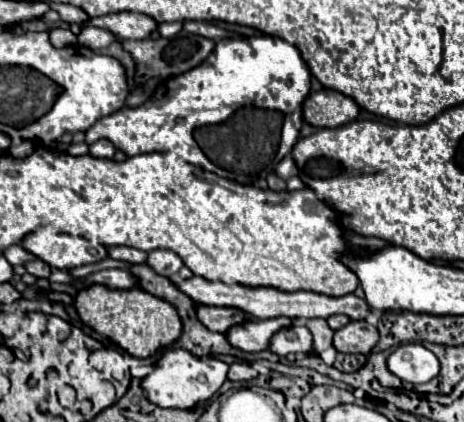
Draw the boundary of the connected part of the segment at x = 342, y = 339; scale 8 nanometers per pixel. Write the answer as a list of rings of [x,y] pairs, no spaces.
[[[350,321],[350,325],[334,333],[334,347],[340,353],[368,355],[378,343],[378,329],[366,321]]]

